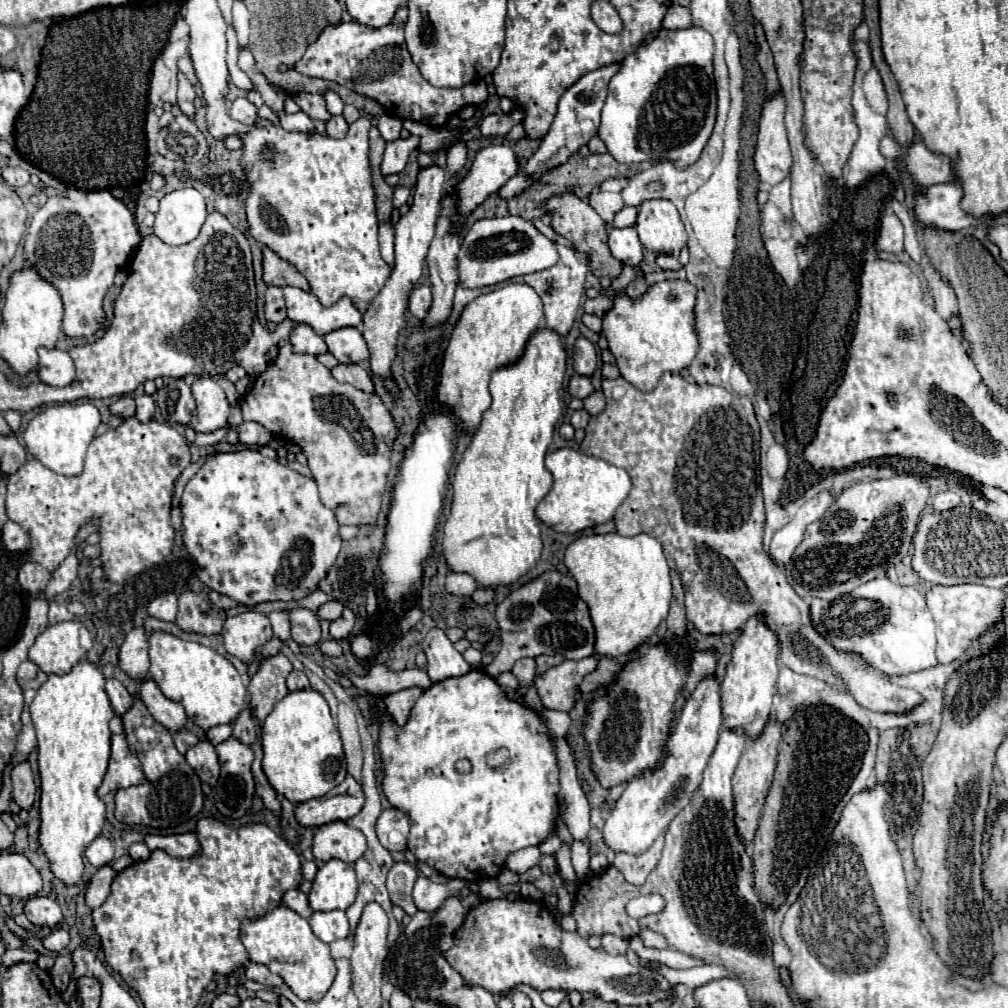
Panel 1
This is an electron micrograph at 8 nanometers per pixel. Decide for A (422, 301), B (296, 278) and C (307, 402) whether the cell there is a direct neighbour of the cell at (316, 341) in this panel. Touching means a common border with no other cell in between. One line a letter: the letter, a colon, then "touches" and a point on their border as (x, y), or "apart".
A: apart
B: apart
C: touches (298, 352)

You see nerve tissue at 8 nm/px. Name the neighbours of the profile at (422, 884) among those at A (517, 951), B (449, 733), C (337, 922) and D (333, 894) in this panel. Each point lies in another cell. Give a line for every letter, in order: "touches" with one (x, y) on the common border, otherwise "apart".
A: touches (475, 906)
B: touches (458, 878)
C: apart
D: apart

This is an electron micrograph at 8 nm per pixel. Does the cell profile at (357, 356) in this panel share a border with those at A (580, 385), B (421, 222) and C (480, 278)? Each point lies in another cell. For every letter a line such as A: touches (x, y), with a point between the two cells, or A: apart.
A: apart
B: touches (366, 343)
C: apart

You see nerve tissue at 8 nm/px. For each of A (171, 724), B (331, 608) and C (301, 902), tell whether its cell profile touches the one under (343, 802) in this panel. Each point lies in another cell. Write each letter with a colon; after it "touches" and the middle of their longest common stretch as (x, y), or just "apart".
A: apart
B: apart
C: apart

